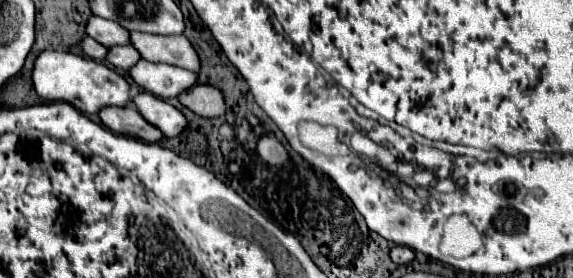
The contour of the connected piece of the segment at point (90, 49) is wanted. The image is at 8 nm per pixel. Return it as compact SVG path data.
M83 37L81 43L79 43L79 47L81 47L81 51L83 51L87 57L91 57L91 59L95 59L95 61L103 61L103 59L105 59L107 47L101 47L101 43L93 41L91 37Z

